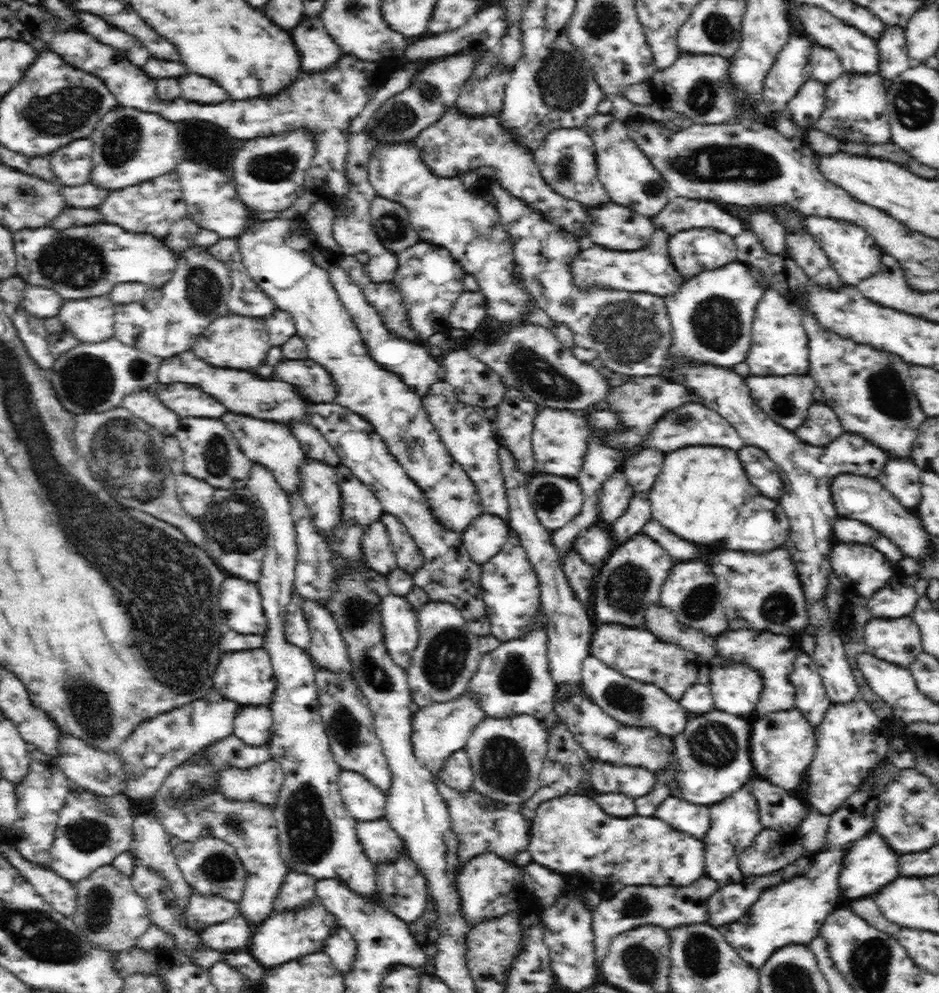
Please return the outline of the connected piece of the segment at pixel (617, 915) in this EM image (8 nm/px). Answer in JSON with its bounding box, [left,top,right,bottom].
[591,875,720,972]

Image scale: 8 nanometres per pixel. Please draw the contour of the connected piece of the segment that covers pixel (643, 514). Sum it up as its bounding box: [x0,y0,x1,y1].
[610,492,650,544]

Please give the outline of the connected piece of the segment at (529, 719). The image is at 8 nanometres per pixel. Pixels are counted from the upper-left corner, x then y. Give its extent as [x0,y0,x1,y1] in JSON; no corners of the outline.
[465,716,548,808]

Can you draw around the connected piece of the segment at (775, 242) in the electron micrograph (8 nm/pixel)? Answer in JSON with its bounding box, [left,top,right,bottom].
[750,214,787,256]

